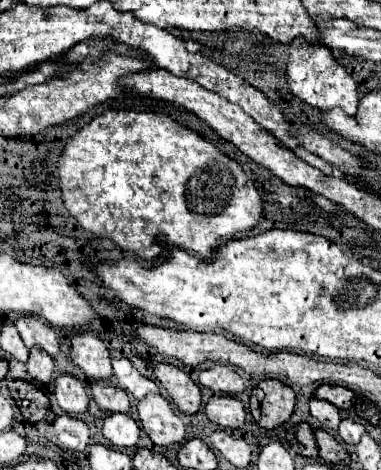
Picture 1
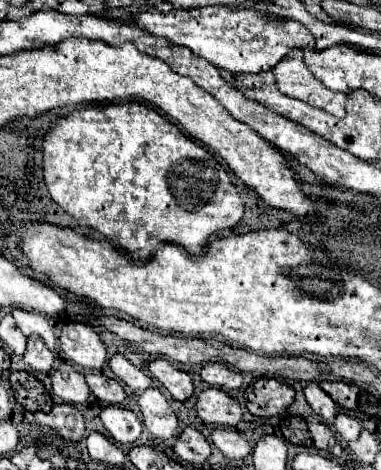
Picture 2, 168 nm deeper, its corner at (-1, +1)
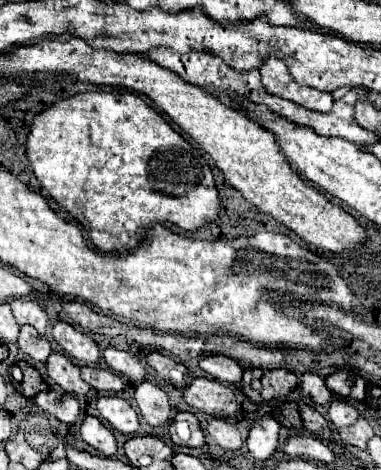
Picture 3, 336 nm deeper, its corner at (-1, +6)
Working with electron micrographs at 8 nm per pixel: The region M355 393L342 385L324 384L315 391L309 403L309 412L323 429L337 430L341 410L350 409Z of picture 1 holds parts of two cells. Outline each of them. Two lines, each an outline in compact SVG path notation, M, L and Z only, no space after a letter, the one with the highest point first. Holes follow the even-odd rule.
M324 384L317 388L313 397L330 402L339 410L343 410L351 408L356 395L350 388L342 385Z
M312 397L312 400L310 400L309 412L316 419L318 426L327 429L327 431L336 431L342 419L339 408L316 397Z

